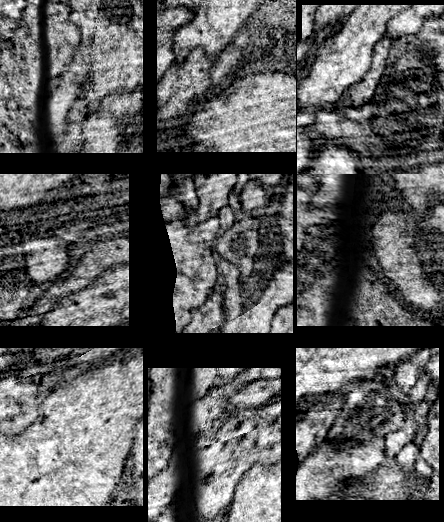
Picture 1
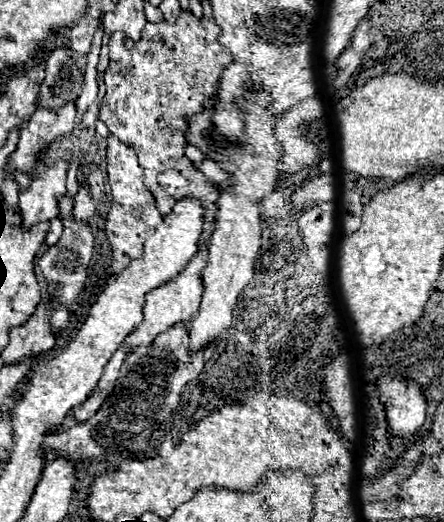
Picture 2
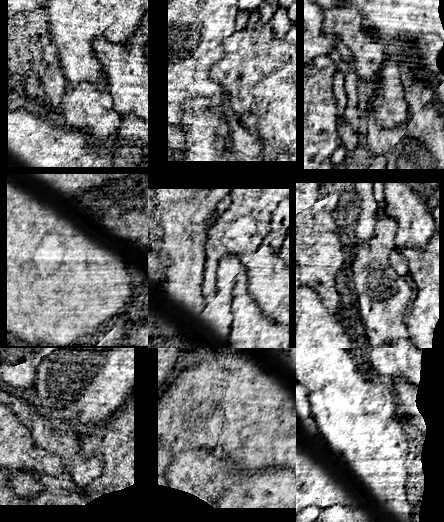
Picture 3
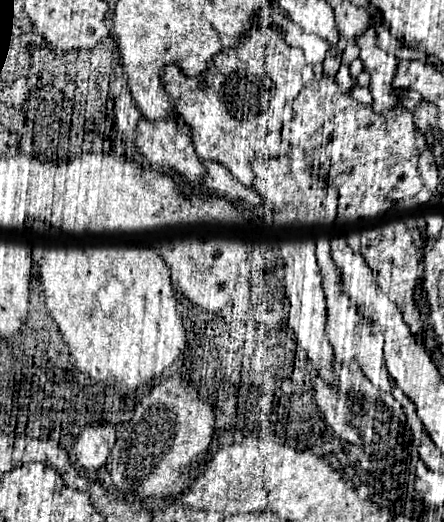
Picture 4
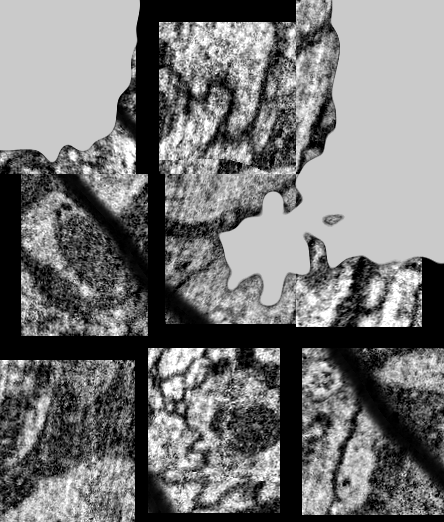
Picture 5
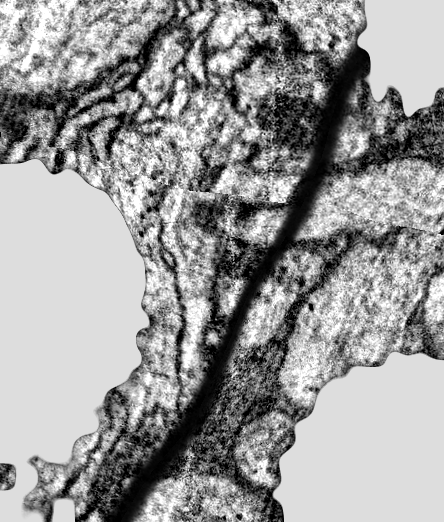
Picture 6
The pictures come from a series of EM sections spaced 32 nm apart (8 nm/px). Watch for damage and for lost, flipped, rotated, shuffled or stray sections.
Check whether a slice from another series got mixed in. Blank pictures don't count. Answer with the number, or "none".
none

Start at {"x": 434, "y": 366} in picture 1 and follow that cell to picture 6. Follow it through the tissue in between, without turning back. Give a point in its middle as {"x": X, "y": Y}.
{"x": 170, "y": 50}

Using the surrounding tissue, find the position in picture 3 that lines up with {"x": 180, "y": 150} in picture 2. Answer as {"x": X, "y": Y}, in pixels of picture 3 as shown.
{"x": 234, "y": 199}

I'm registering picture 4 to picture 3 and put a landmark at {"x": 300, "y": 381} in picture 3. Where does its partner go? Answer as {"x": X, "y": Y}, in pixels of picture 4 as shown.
{"x": 406, "y": 396}

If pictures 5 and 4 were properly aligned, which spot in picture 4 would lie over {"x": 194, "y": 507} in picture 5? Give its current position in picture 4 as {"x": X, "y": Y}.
{"x": 253, "y": 183}

